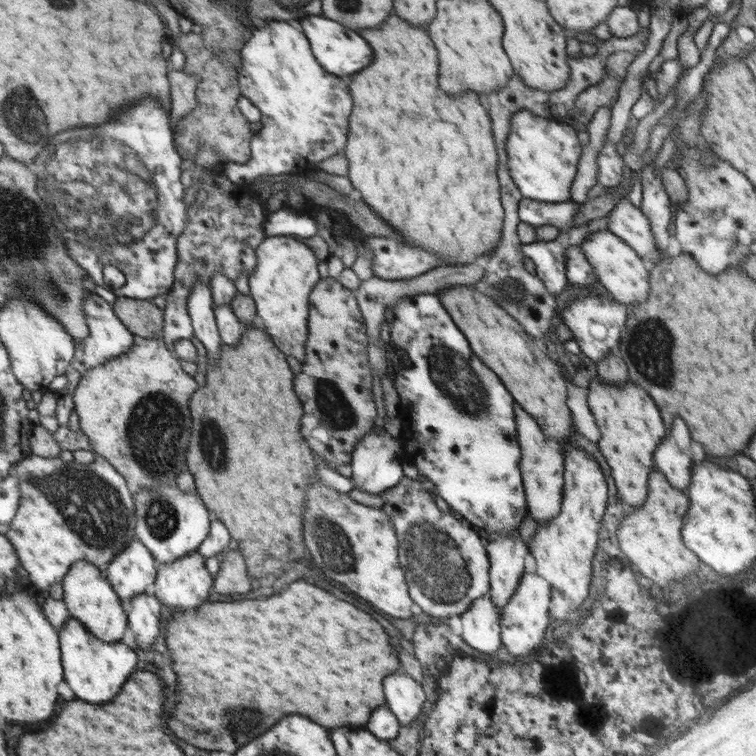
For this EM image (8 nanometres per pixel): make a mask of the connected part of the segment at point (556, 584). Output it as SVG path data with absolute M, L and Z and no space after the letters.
M567 445L565 458L565 510L561 510L561 518L553 517L544 525L537 526L528 545L536 564L536 573L549 582L554 592L571 598L575 608L587 598L589 592L591 561L606 507L607 485L603 472L588 452Z

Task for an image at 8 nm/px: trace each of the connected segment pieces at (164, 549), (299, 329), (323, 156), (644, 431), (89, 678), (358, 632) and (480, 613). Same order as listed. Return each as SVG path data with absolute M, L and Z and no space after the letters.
M157 485L153 489L141 490L135 496L137 502L137 536L152 550L160 563L175 562L195 552L209 536L212 517L208 506L195 492L183 492L177 486Z
M277 235L264 238L256 249L257 266L250 276L250 289L256 308L257 323L277 342L277 348L305 362L304 344L308 333L306 325L308 294L319 280L317 257L312 247L294 236Z
M268 20L264 23L260 23L253 29L253 38L245 43L245 46L241 51L241 56L244 61L244 65L239 70L240 87L245 97L250 98L253 104L259 109L261 114L259 124L256 127L256 132L252 140L252 161L247 164L229 163L224 165L224 172L235 184L243 184L243 182L255 182L258 180L268 179L269 175L288 175L294 173L294 171L300 166L306 164L316 164L318 162L329 162L329 158L337 158L337 153L344 154L344 144L347 134L347 118L351 116L351 108L353 108L353 100L351 100L351 94L349 94L349 78L337 78L333 74L327 74L324 67L319 66L317 61L312 55L309 43L305 40L305 36L291 28L289 24L285 24L283 21Z
M597 376L589 381L586 403L599 429L600 437L596 443L600 454L609 464L618 498L634 509L644 505L648 472L655 465L655 450L665 438L665 428L653 400L645 394L643 388L629 380L619 386L605 383Z
M73 616L59 631L62 662L65 665L65 680L69 682L69 686L75 690L75 694L81 700L87 700L91 704L111 702L121 692L129 676L135 672L140 662L140 655L123 642L103 642Z
M291 582L285 592L261 598L261 600L241 600L241 602L207 602L197 610L185 610L181 614L173 614L167 620L167 644L173 652L173 668L179 674L181 682L181 706L177 706L177 716L169 714L169 728L183 740L205 748L205 750L241 750L245 742L253 742L259 734L263 734L269 726L273 726L285 714L305 714L313 718L313 722L321 722L321 726L363 726L367 716L373 708L383 704L381 694L381 678L395 672L399 668L397 658L389 648L389 638L385 636L383 628L365 612L357 610L355 606L333 598L329 592L315 588L305 582Z
M488 595L473 601L460 614L461 639L481 654L493 654L501 647L500 617Z

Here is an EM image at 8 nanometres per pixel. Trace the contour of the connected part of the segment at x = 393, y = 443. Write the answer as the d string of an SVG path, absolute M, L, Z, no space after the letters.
M384 430L380 434L368 434L361 437L348 462L351 467L350 479L357 484L356 489L378 496L385 489L394 487L403 476L400 463L404 451L399 438L389 435Z

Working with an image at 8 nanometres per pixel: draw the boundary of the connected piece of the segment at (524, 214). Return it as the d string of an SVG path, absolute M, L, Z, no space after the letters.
M521 197L517 203L518 219L533 227L551 224L559 230L566 230L574 221L580 203L565 201L560 203L544 203Z

